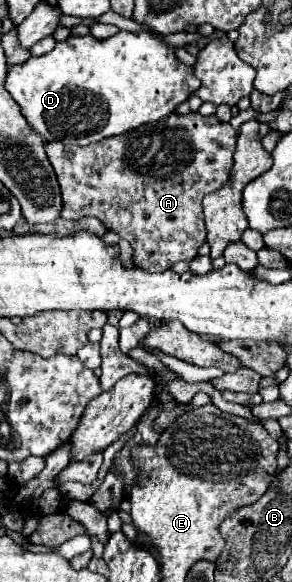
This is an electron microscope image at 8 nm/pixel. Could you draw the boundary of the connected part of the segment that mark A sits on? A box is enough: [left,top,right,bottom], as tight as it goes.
[47,114,237,272]

